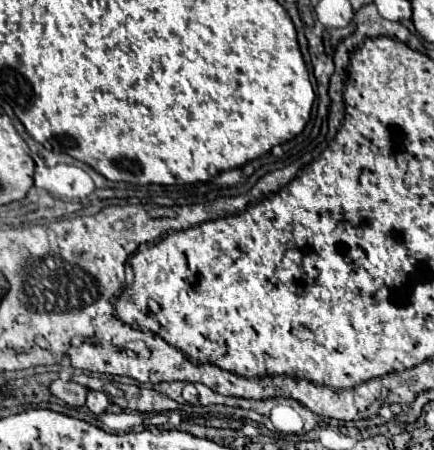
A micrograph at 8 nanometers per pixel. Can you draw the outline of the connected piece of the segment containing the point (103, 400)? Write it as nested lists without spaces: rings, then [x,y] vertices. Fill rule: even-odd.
[[[88,391],[88,399],[86,399],[86,405],[92,413],[104,413],[106,407],[110,405],[110,397],[102,391]]]

